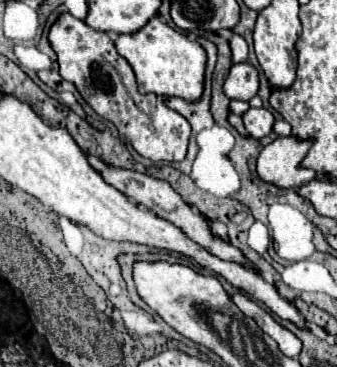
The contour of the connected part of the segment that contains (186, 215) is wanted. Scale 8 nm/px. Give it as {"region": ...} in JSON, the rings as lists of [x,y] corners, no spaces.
{"region":[[[107,166],[105,172],[101,172],[101,176],[103,176],[103,180],[105,180],[107,184],[115,186],[115,188],[121,190],[125,196],[133,198],[137,204],[147,206],[149,210],[153,210],[153,212],[159,214],[161,218],[173,222],[173,224],[175,224],[177,228],[181,228],[191,240],[195,240],[197,244],[201,244],[201,246],[203,246],[205,250],[209,250],[213,256],[217,256],[217,258],[221,258],[221,260],[231,260],[231,262],[237,262],[237,264],[243,264],[243,266],[253,268],[253,264],[243,256],[243,252],[241,252],[239,248],[223,242],[221,238],[217,238],[217,236],[211,232],[207,218],[205,218],[203,214],[197,216],[197,214],[191,210],[191,206],[185,204],[185,202],[181,200],[181,196],[171,188],[171,184],[167,184],[165,180],[153,178],[153,176],[149,176],[149,174],[139,174],[139,172],[133,172],[133,170],[113,168],[113,166]]]}

